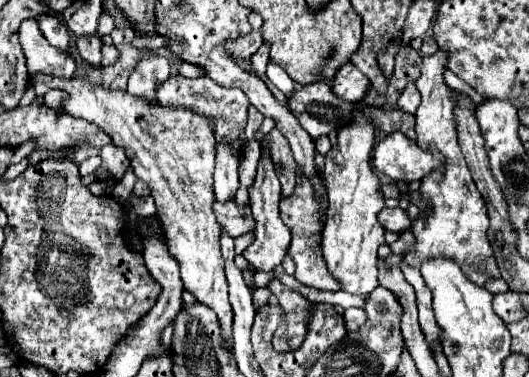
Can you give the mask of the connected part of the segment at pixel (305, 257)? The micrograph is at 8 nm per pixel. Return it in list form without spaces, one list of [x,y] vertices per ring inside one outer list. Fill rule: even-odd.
[[[308,180],[298,184],[290,196],[284,196],[280,200],[280,214],[282,214],[282,220],[286,220],[286,226],[292,230],[292,242],[288,248],[288,256],[296,262],[296,278],[302,284],[318,288],[318,290],[332,290],[332,292],[340,290],[338,282],[326,270],[322,252],[318,252],[318,248],[316,248],[318,236],[322,230],[322,222],[320,222],[320,214],[318,214],[318,204],[314,200],[312,184]]]

